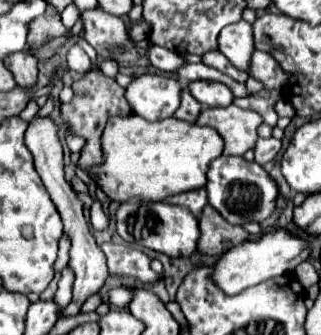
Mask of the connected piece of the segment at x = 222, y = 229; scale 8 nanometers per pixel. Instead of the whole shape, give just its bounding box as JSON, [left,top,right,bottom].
[199,206,249,256]

